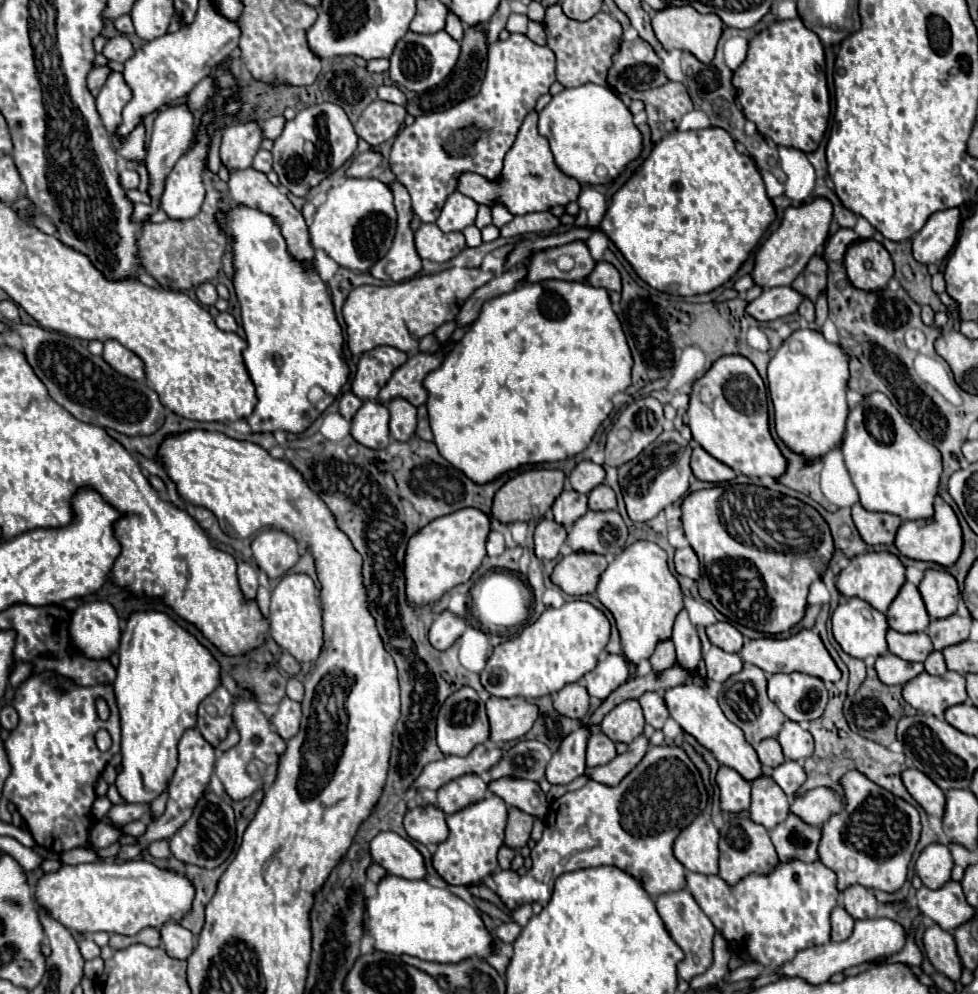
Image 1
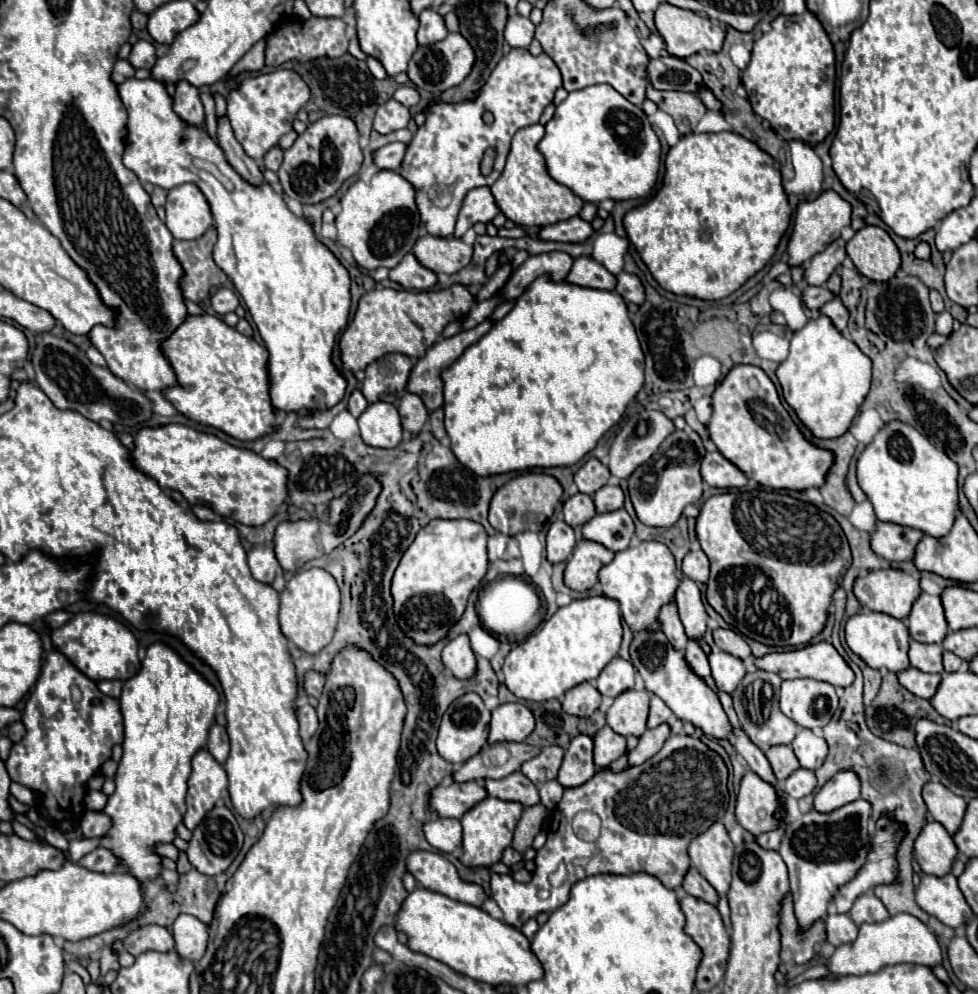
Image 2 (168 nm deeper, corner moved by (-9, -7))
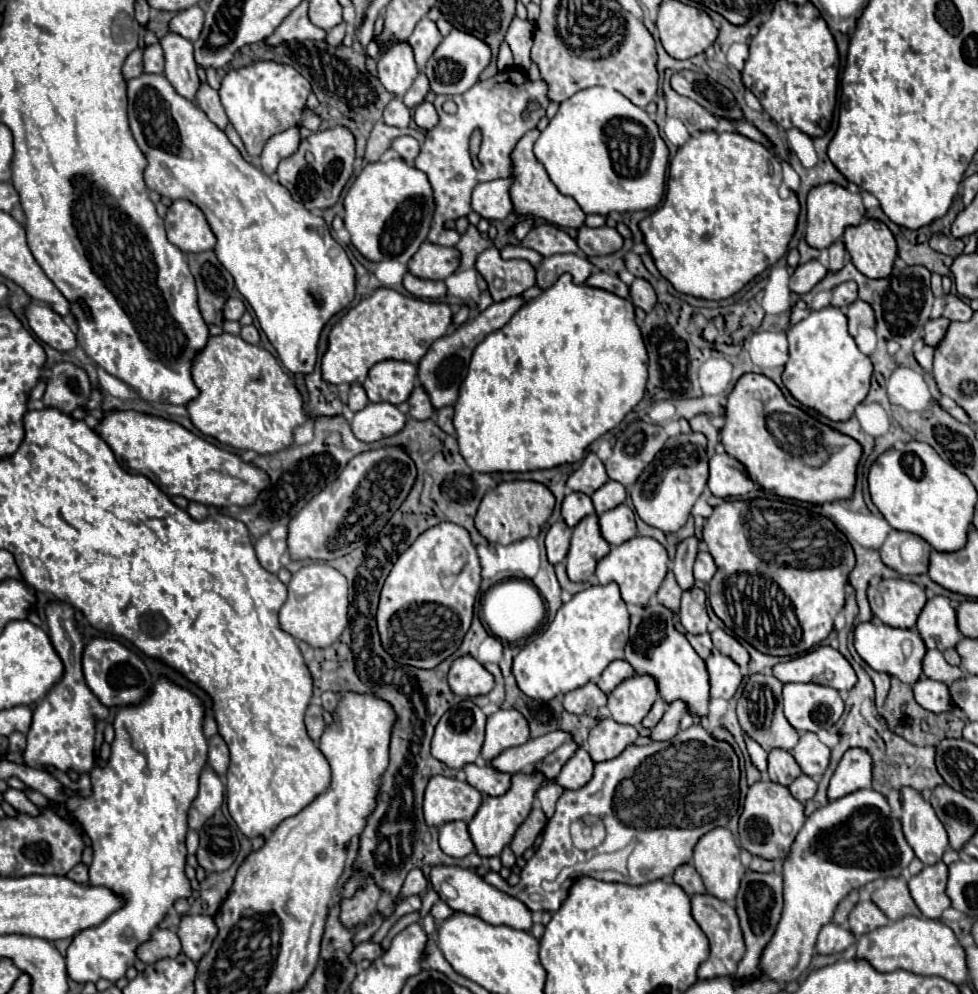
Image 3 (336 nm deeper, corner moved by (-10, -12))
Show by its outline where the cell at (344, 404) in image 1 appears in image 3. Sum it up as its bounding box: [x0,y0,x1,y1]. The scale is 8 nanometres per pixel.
[348,384,368,412]

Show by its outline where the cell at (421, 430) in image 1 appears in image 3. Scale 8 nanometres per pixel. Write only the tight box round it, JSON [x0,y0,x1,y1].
[436,406,454,434]

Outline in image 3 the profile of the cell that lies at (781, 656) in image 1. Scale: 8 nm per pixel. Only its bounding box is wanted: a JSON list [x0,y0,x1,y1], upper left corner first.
[774,646,856,690]

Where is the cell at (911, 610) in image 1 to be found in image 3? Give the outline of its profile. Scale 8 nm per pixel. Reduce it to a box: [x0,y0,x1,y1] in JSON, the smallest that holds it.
[916,596,962,652]

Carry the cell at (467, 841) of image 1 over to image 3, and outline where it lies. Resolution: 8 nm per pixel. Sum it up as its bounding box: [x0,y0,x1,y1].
[468,770,548,858]

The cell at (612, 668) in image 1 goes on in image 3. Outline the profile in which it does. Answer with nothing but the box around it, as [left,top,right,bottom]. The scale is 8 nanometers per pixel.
[598,660,634,694]

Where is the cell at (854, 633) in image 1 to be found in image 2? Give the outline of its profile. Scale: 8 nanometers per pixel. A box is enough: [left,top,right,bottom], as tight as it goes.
[845,611,909,673]

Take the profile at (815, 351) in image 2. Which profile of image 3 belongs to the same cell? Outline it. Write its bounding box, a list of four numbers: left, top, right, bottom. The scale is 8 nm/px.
[782,306,872,420]

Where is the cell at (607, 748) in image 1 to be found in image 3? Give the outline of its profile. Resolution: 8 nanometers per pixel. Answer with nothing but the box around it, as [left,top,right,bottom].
[586,718,640,762]

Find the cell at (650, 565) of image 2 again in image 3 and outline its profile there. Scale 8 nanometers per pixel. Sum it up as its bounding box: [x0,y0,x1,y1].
[596,536,668,606]

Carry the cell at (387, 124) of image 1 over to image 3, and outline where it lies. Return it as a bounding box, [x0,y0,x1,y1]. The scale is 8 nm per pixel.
[384,98,410,128]

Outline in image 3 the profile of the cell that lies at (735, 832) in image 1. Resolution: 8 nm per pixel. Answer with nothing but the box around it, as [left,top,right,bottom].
[736,872,784,978]

